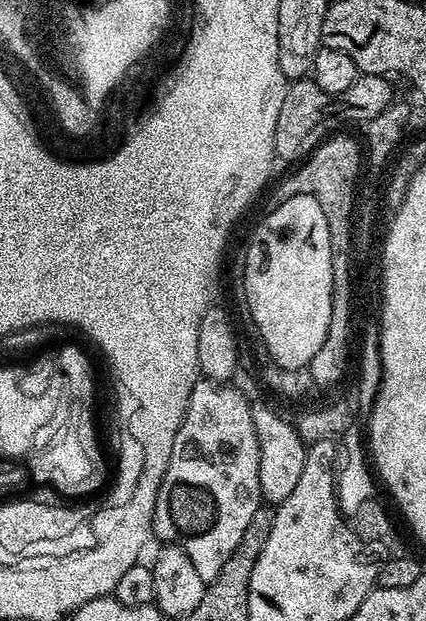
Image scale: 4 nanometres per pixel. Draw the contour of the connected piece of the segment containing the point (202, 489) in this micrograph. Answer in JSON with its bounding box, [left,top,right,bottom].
[154,378,264,582]

